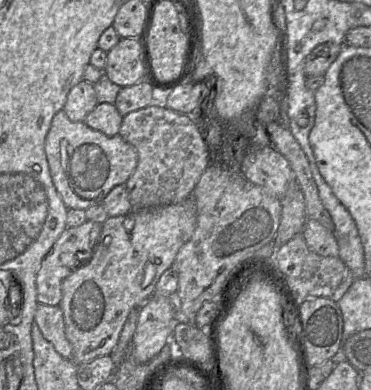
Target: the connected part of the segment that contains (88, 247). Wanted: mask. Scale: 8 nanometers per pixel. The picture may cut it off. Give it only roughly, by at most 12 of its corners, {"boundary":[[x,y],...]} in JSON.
{"boundary":[[102,224],[67,227],[36,276],[39,304],[57,306],[62,282],[93,254]]}

